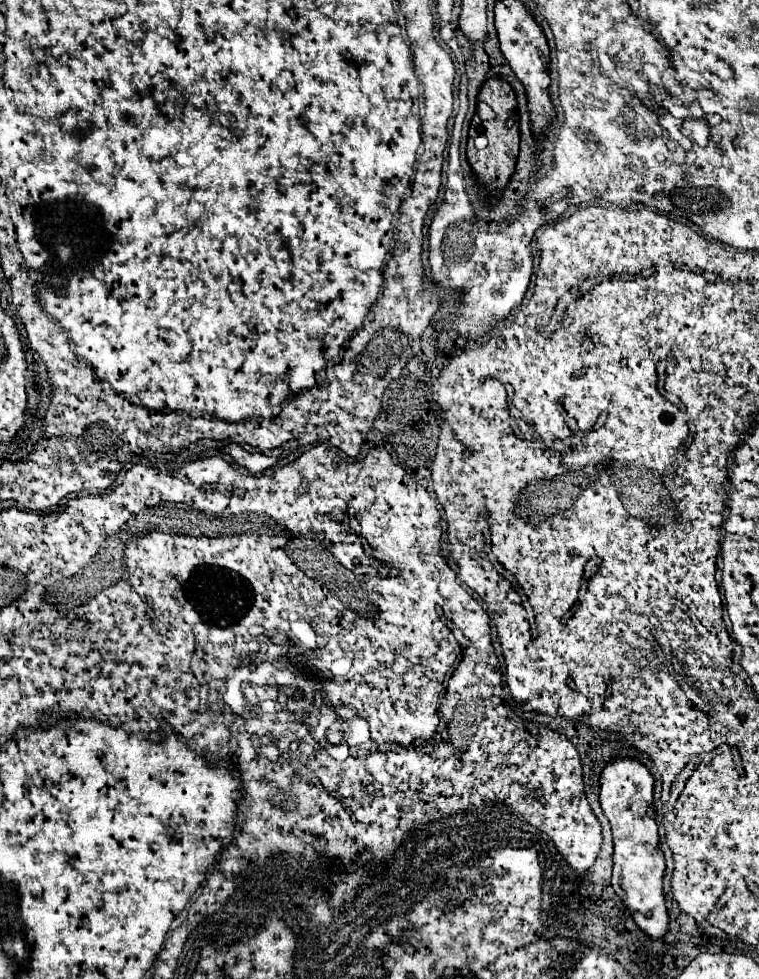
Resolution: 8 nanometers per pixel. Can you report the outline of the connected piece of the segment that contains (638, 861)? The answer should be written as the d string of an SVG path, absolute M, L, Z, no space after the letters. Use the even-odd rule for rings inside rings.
M616 755L600 775L600 805L612 825L614 871L612 887L624 901L636 925L650 937L662 937L668 929L668 913L662 891L664 857L658 847L658 825L654 811L654 775L638 759Z

